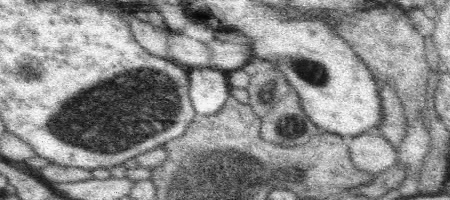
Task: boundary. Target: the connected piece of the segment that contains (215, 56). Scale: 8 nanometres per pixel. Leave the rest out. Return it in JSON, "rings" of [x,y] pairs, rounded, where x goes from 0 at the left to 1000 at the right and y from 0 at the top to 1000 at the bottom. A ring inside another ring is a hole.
{"rings":[[[469,200],[458,220],[467,250],[467,340],[476,340],[500,365],[536,340],[544,315],[556,310],[560,280],[553,245],[533,240],[533,210]]]}

